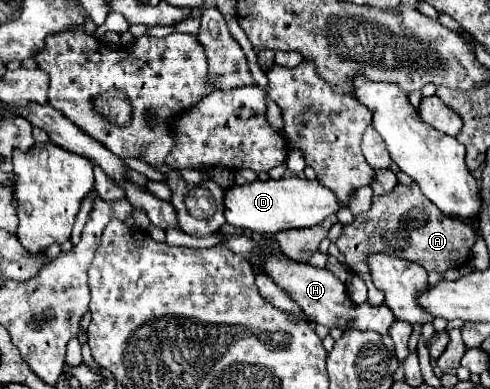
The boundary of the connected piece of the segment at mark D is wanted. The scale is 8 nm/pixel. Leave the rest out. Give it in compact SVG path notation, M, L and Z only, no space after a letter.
M300 176L252 182L244 186L232 186L224 196L224 216L226 222L236 228L248 228L258 234L276 234L290 228L310 228L320 224L326 216L336 214L342 204L330 188L322 186L318 180L308 180Z

